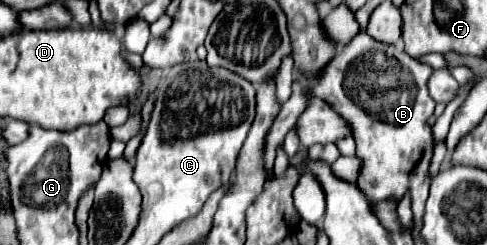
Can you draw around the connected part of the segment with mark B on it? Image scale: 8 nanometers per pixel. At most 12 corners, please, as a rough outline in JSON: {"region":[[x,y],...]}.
{"region":[[359,33],[295,79],[263,169],[305,107],[349,125],[369,205],[411,193],[421,225],[435,145],[431,67]]}

